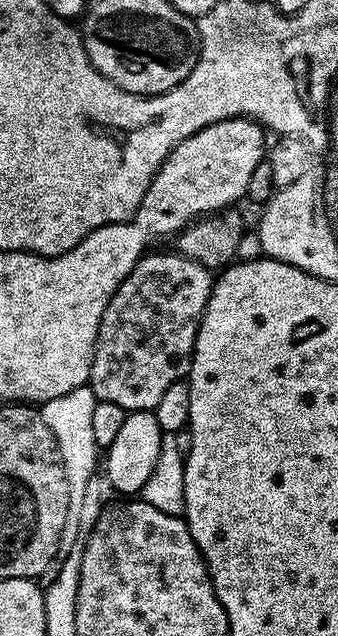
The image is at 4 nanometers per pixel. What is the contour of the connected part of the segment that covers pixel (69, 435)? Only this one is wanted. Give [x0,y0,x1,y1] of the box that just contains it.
[38,385,98,587]

